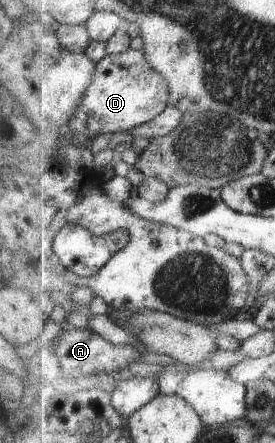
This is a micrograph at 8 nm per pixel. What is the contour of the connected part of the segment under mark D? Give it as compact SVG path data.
M128 49L121 55L108 54L98 63L94 81L88 87L76 115L72 117L72 125L68 125L65 130L92 134L94 137L106 133L128 132L128 129L149 123L166 111L169 98L170 83L160 71L155 71L150 66L143 50Z

